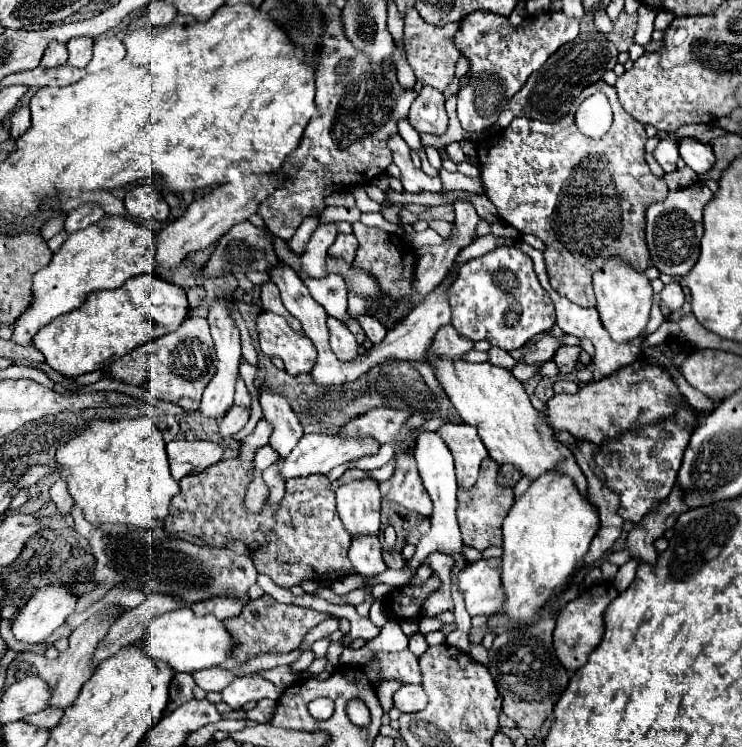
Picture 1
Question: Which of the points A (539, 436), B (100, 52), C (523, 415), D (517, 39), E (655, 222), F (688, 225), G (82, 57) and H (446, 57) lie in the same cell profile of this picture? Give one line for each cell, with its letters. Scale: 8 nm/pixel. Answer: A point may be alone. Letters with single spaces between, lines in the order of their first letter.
A C
B
D
E F
G
H

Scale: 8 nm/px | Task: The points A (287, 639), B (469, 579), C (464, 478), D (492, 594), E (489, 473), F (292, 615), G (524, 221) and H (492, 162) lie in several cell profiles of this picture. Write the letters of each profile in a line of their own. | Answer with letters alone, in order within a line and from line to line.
A F
B D
C
E
G H

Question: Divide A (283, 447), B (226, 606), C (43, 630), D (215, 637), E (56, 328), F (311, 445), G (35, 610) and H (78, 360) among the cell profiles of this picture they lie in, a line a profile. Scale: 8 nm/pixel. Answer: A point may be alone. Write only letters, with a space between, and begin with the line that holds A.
A
B
C G
D
E H
F

